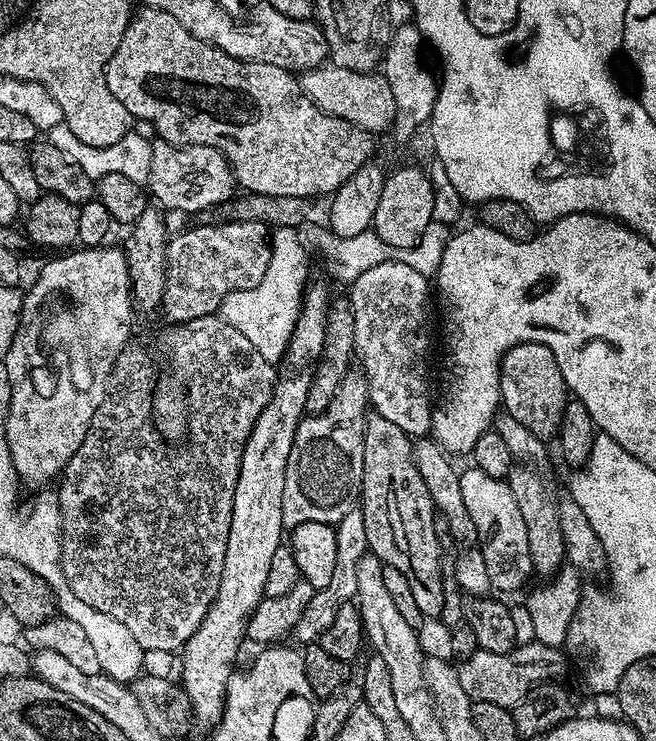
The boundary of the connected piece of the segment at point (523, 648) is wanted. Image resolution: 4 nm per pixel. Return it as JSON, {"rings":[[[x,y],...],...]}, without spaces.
{"rings":[[[537,642],[529,643],[521,643],[506,654],[494,654],[483,650],[475,652],[456,668],[458,678],[462,682],[462,690],[466,690],[473,702],[494,702],[494,706],[511,710],[518,702],[522,702],[522,698],[526,698],[526,694],[535,684],[560,678],[564,672],[563,651],[559,647]]]}

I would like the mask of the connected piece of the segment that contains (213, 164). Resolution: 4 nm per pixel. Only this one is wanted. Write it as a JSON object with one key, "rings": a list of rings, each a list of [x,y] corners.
{"rings":[[[159,138],[152,140],[150,178],[146,188],[151,199],[161,209],[169,213],[170,211],[193,212],[193,214],[207,212],[215,209],[215,204],[223,205],[231,201],[234,196],[232,188],[236,187],[236,178],[232,174],[231,166],[228,165],[228,159],[217,148],[197,144],[177,146],[167,144],[165,140]]]}

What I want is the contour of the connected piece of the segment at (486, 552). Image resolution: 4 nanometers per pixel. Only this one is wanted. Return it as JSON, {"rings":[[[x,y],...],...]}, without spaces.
{"rings":[[[474,466],[460,472],[462,502],[470,514],[470,522],[478,530],[482,558],[486,558],[486,574],[490,574],[493,589],[512,592],[533,575],[530,562],[530,542],[526,538],[526,522],[518,511],[518,501],[510,494],[507,479],[492,478]]]}

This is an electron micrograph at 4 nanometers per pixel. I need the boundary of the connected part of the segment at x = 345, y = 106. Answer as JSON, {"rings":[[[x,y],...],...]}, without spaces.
{"rings":[[[325,62],[318,68],[311,68],[308,72],[299,77],[300,91],[317,104],[323,112],[328,112],[332,116],[342,118],[350,122],[355,128],[363,128],[364,131],[379,134],[383,128],[391,129],[396,119],[396,106],[394,104],[394,94],[390,94],[390,86],[383,75],[372,72],[355,72],[349,68],[343,68],[335,62]]]}

